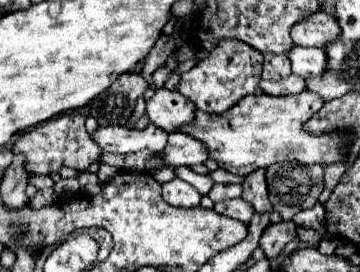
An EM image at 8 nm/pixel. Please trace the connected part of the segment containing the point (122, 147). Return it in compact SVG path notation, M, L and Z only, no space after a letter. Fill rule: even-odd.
M153 123L147 125L143 131L127 129L121 125L107 125L107 127L97 127L93 133L93 141L109 153L135 153L141 149L153 149L161 151L161 129L157 129Z

